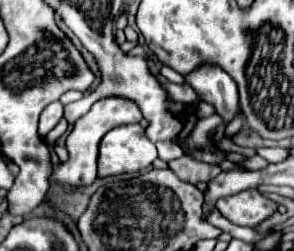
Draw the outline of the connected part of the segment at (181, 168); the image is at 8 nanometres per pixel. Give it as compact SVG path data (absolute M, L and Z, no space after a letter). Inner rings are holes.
M190 156L170 160L168 168L174 170L174 174L178 178L182 178L184 182L190 182L190 184L210 182L214 176L218 176L218 166L208 166L208 164L198 162L194 158L190 158Z

